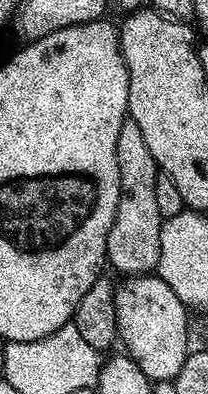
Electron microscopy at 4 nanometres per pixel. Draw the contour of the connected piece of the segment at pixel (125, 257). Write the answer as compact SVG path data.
M146 141L142 143L142 155L138 155L138 171L120 171L121 200L118 202L112 229L106 238L105 258L118 271L130 273L150 273L157 268L160 257L160 233L162 217L158 208L155 187L160 176L160 168L152 157Z

